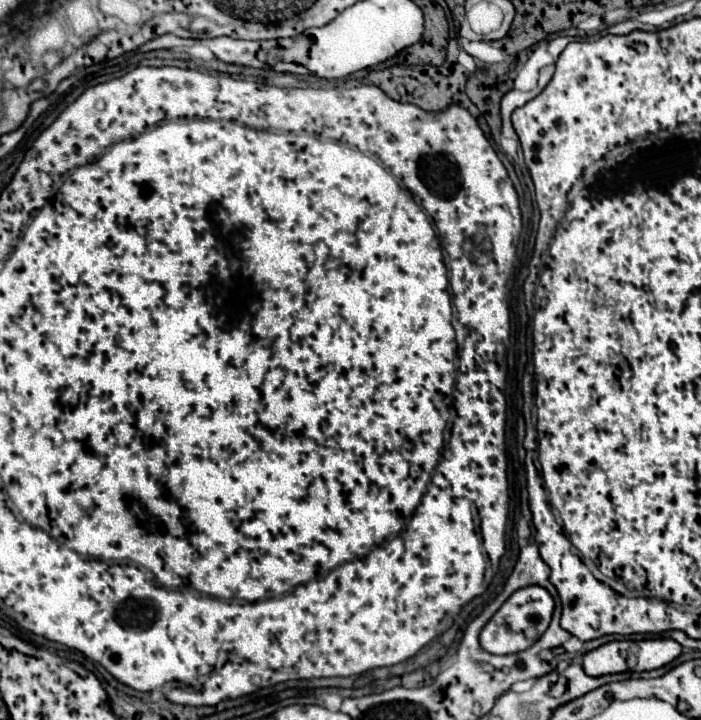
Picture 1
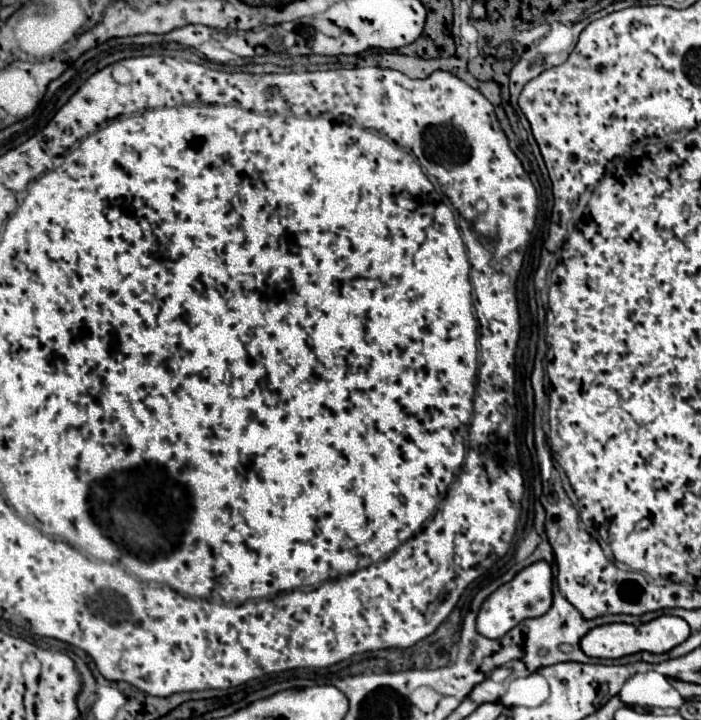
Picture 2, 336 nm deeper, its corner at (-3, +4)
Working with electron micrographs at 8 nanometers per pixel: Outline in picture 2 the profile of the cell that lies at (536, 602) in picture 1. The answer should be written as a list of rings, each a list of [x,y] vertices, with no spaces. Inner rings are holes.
[[[540,560],[524,570],[520,570],[510,582],[502,584],[498,590],[494,590],[480,606],[476,628],[486,638],[502,638],[508,630],[512,630],[516,624],[520,624],[526,618],[538,618],[548,612],[552,606],[552,570],[550,564]]]

